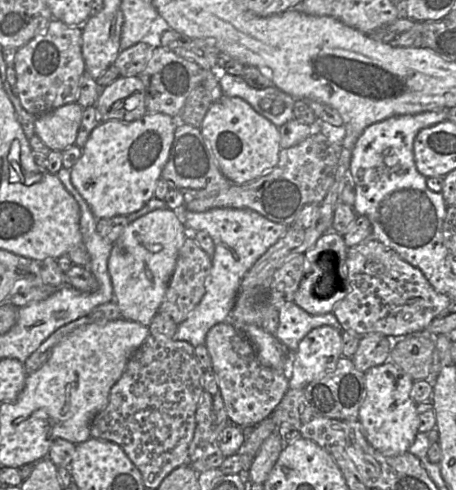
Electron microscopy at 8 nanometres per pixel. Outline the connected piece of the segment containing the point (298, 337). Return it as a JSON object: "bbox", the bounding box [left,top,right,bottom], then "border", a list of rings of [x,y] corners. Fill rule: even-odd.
{"bbox":[275,302,343,352],"border":[[[294,302],[285,304],[278,311],[279,325],[275,336],[288,351],[295,352],[303,337],[317,327],[328,325],[343,332],[332,312],[311,315]]]}

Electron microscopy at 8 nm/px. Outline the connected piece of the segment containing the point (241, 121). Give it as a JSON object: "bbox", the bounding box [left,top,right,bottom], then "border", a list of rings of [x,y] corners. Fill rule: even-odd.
{"bbox":[199,96,281,185],"border":[[[222,96],[212,103],[199,129],[211,148],[217,166],[231,183],[242,185],[253,181],[273,169],[279,161],[281,150],[279,128],[258,114],[240,97]]]}

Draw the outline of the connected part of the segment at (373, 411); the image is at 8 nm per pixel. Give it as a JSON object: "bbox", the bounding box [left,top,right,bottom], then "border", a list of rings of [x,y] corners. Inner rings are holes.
{"bbox":[359,360,419,456],"border":[[[389,360],[368,369],[364,380],[364,399],[359,409],[359,422],[367,441],[384,456],[398,456],[408,452],[419,432],[417,403],[411,398],[414,380]]]}

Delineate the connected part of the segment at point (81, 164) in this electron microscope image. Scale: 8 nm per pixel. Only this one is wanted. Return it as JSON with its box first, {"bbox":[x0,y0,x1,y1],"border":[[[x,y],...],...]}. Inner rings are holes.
{"bbox":[70,112,177,219],"border":[[[147,112],[135,121],[102,121],[91,131],[80,158],[70,171],[72,184],[97,219],[128,216],[154,197],[177,125],[177,118]]]}

